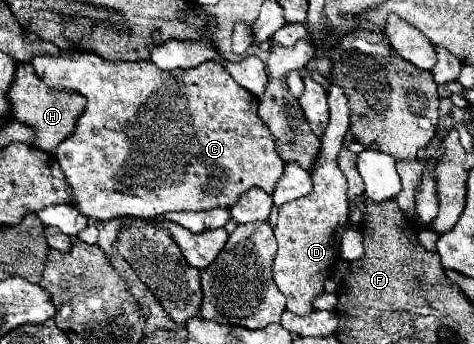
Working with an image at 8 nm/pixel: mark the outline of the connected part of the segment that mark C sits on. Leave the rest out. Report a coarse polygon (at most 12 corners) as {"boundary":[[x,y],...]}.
{"boundary":[[38,55],[88,99],[86,217],[232,207],[284,171],[220,63]]}

